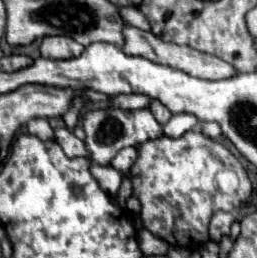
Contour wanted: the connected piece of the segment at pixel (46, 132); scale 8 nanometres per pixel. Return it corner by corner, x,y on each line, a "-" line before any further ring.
31,119
27,123
27,129
29,129
29,133
33,133
33,135
37,135
41,139
51,139
53,137
53,129
51,129
47,119

